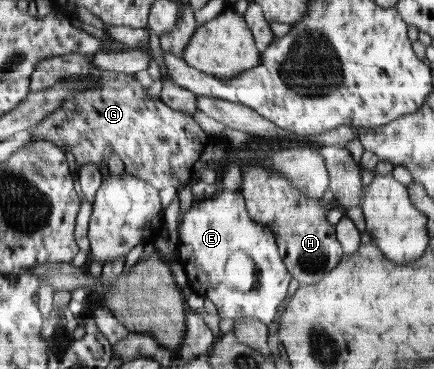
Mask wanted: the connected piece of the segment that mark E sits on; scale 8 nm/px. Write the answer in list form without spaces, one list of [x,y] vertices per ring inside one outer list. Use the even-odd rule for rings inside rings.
[[[221,189],[215,197],[210,197],[205,202],[193,202],[192,207],[182,217],[177,218],[177,223],[178,263],[185,270],[188,279],[187,286],[205,299],[211,299],[217,307],[217,316],[220,319],[253,318],[262,321],[265,325],[270,325],[277,313],[277,305],[281,303],[283,297],[287,297],[287,285],[291,281],[291,275],[287,273],[283,265],[284,258],[279,255],[280,250],[277,247],[276,237],[271,235],[271,228],[259,222],[255,223],[249,215],[243,192],[239,189],[235,191]],[[233,257],[235,261],[241,261],[243,265],[247,259],[247,267],[249,267],[249,271],[239,273],[241,277],[239,277],[239,283],[235,283],[235,291],[233,291],[233,285],[227,281],[227,269],[225,269],[227,259],[231,261]]]

